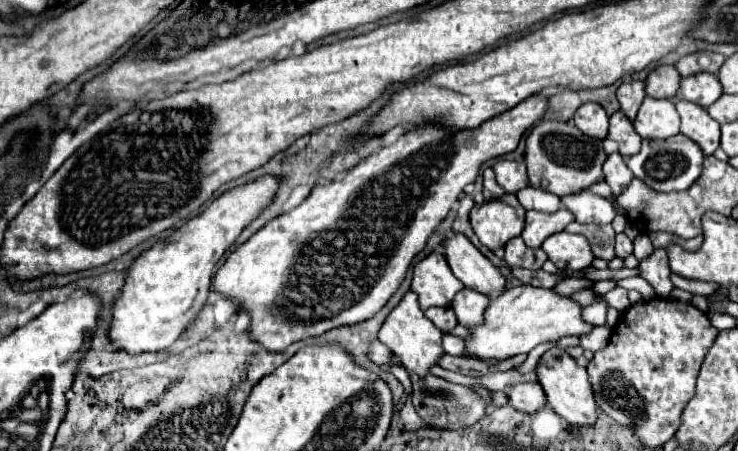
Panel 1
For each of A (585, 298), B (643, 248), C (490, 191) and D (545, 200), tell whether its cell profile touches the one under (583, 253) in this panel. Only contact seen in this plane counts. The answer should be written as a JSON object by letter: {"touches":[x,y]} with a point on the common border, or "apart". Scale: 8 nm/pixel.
{"A":"apart","B":"apart","C":"apart","D":"apart"}

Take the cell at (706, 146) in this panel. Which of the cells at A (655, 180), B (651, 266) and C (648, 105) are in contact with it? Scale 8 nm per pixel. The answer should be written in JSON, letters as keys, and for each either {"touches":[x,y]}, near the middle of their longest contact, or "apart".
{"A":{"touches":[693,143]},"B":"apart","C":{"touches":[679,122]}}

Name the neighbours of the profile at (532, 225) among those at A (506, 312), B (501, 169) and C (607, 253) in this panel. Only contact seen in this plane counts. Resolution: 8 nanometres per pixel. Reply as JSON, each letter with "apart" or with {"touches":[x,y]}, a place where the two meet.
{"A":"apart","B":"apart","C":{"touches":[568,224]}}

